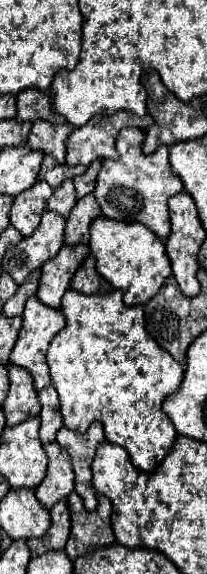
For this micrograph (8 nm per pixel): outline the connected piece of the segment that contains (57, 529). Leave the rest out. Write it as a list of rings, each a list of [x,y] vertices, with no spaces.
[[[60,499],[56,507],[50,509],[52,525],[40,539],[28,539],[28,547],[32,551],[32,557],[64,549],[64,543],[70,535],[70,511],[68,511],[68,499]]]

